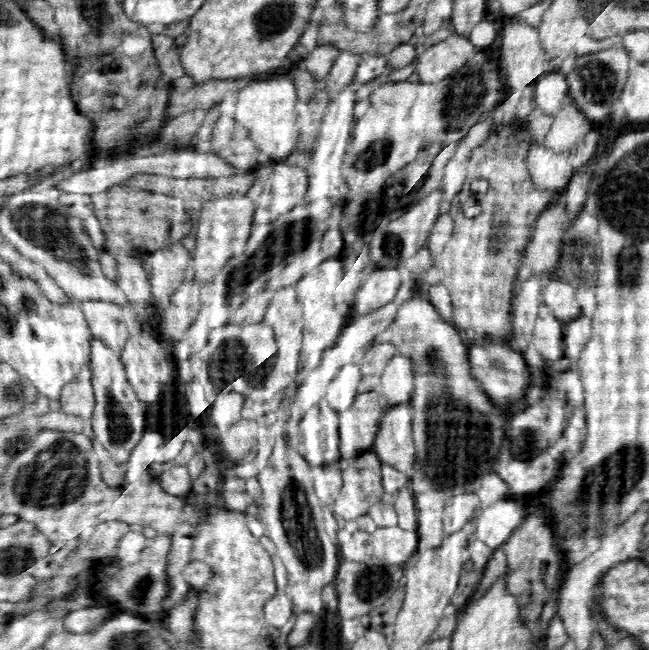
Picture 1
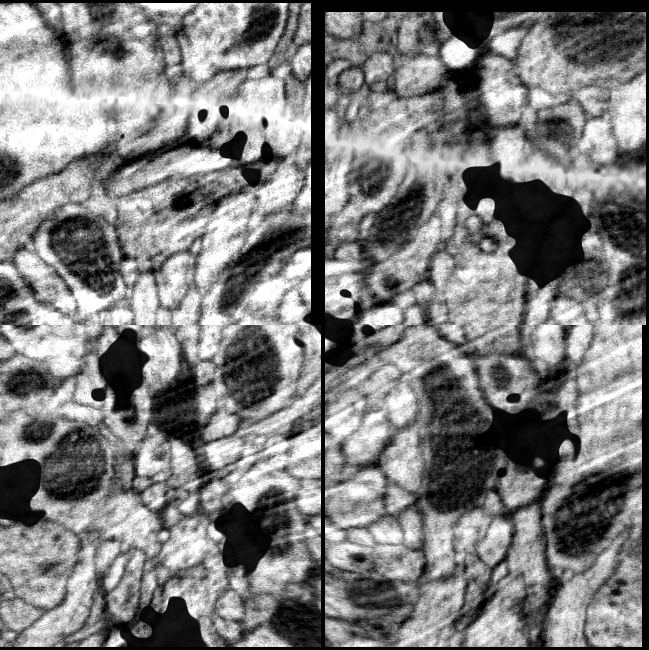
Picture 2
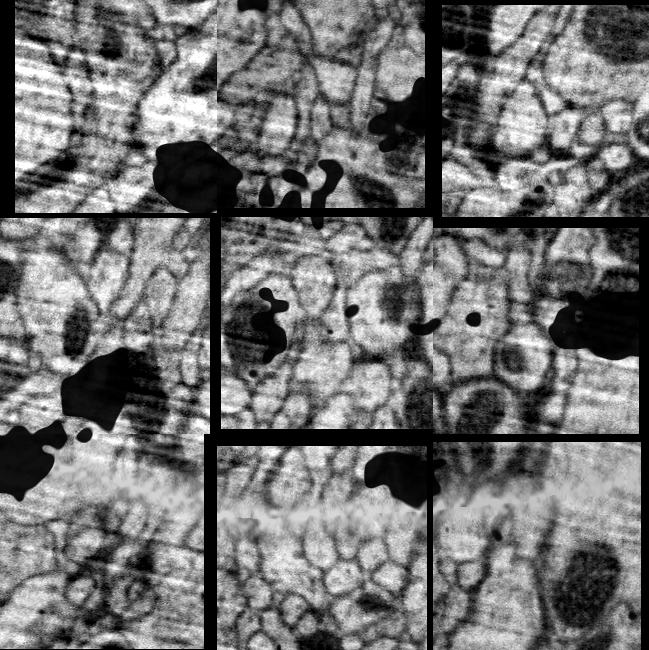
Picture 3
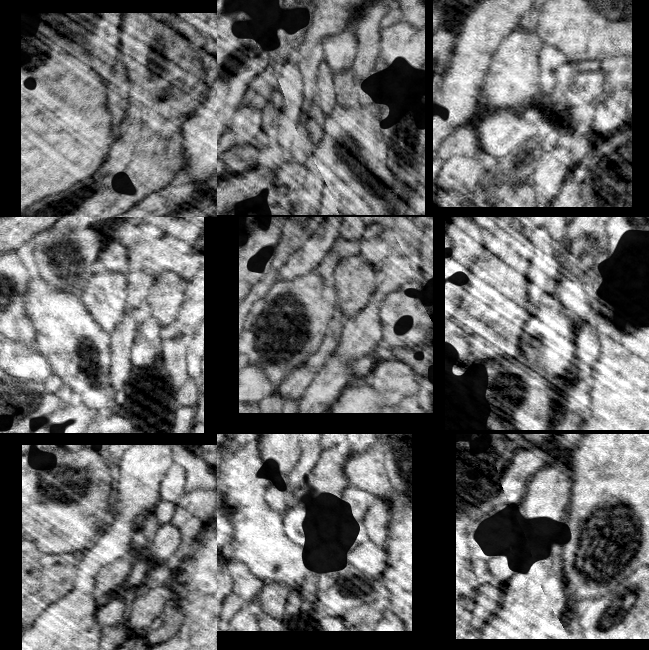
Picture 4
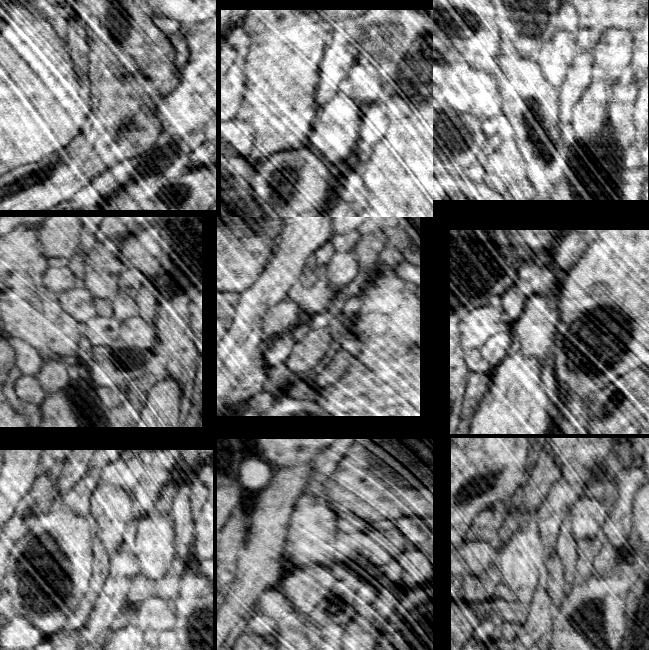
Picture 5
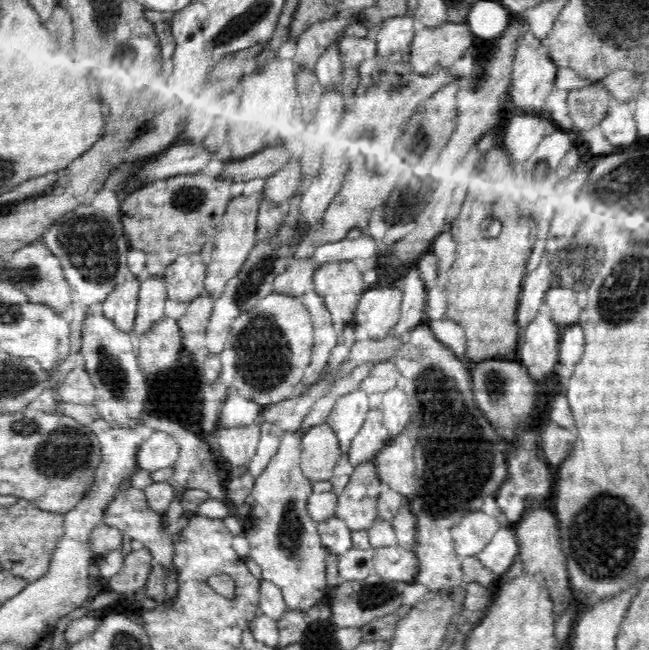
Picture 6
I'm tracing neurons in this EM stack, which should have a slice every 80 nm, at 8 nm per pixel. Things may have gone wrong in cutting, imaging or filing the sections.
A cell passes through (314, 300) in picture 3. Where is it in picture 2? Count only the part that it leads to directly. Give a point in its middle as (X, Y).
(336, 299)

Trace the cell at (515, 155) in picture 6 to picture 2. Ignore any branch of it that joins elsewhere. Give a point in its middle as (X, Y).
(508, 146)

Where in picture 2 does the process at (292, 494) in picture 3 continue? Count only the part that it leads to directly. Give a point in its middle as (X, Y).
(309, 449)

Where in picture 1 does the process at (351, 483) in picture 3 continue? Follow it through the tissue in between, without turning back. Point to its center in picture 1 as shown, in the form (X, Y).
(362, 485)

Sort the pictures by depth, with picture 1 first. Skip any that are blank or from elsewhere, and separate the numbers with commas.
1, 2, 6, 5, 4, 3

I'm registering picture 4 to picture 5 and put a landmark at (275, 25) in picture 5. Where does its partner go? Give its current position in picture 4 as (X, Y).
(483, 224)

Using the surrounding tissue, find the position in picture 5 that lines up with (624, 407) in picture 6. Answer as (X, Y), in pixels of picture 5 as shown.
(419, 185)

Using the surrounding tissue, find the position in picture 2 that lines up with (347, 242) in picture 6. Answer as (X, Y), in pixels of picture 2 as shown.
(341, 259)

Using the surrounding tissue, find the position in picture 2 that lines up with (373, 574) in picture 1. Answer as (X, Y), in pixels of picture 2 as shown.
(367, 584)

